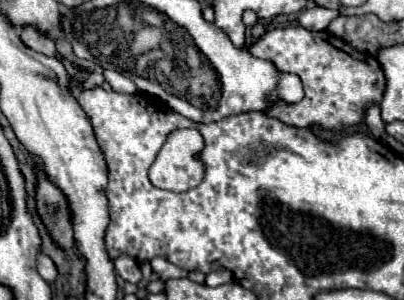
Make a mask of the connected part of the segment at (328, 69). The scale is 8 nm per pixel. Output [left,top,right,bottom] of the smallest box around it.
[249,26,385,130]

